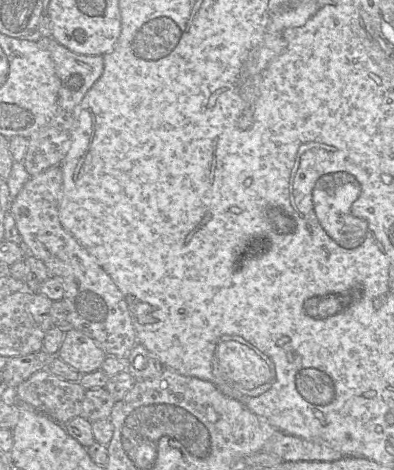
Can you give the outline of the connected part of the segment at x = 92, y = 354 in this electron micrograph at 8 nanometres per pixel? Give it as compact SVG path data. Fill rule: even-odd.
M76 329L65 333L57 356L81 374L100 369L106 354L87 335Z

